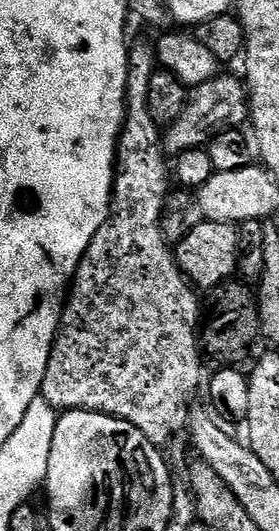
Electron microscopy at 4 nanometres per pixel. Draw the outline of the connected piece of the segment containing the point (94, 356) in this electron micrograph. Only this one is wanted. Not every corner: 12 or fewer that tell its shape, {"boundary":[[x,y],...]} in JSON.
{"boundary":[[152,41],[127,50],[107,221],[41,389],[160,450],[203,376],[196,289],[173,188]]}

